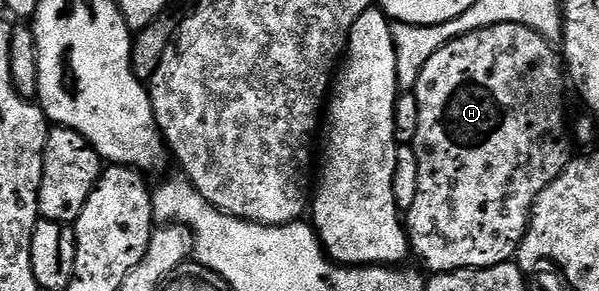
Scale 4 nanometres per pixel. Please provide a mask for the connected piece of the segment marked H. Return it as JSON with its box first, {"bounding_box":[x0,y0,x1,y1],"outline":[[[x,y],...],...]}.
{"bounding_box":[407,24,571,274],"outline":[[[495,24],[491,28],[465,34],[439,48],[439,52],[423,64],[415,91],[419,104],[419,128],[411,144],[415,160],[419,160],[419,192],[415,192],[415,204],[411,204],[407,212],[407,233],[412,253],[415,258],[417,254],[426,271],[449,274],[453,270],[482,270],[510,261],[516,255],[529,227],[535,200],[539,200],[543,188],[547,188],[547,184],[567,168],[571,157],[569,138],[565,135],[565,86],[567,90],[567,71],[558,47],[523,24]]]}

